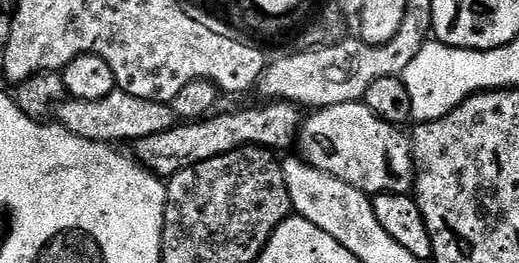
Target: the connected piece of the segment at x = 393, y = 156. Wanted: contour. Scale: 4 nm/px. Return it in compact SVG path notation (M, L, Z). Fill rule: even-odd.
M359 101L318 109L311 116L303 122L298 138L299 152L309 165L369 195L413 192L418 176L416 160L412 158L412 143L403 128L378 119L370 107Z

